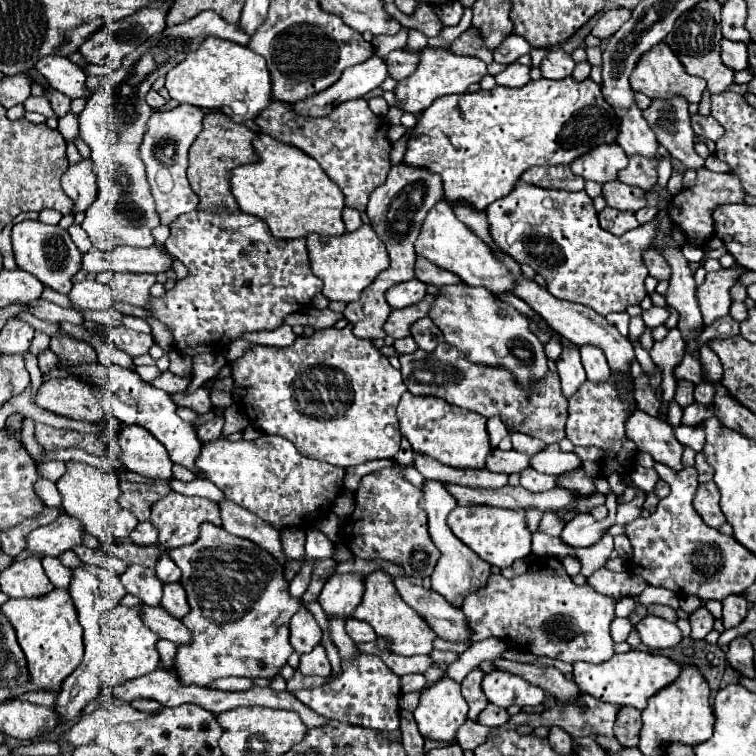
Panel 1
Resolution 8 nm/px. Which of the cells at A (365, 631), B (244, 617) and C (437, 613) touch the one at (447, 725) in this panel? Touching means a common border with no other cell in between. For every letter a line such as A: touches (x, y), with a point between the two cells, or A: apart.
A: apart
B: apart
C: apart

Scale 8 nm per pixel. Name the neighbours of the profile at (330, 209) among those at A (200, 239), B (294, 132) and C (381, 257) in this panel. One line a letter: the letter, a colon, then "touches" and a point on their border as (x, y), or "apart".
A: touches (269, 228)
B: touches (313, 159)
C: touches (326, 235)

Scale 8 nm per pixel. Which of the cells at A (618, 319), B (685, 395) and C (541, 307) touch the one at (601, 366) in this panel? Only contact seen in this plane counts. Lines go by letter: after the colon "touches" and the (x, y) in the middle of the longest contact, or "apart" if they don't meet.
A: apart
B: apart
C: touches (601, 351)

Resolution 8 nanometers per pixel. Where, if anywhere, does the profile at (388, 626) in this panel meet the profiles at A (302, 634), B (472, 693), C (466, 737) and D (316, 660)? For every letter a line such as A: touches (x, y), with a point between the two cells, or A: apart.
A: apart
B: apart
C: apart
D: apart

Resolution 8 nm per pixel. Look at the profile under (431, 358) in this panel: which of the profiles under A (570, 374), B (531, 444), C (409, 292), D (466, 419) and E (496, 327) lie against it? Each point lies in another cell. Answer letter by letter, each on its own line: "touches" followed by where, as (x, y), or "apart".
A: touches (560, 386)
B: touches (529, 435)
C: apart
D: touches (448, 402)
E: touches (494, 366)

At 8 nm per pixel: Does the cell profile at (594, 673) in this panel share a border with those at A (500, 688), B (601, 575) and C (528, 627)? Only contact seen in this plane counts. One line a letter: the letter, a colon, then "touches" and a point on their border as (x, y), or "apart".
A: apart
B: apart
C: touches (594, 663)

